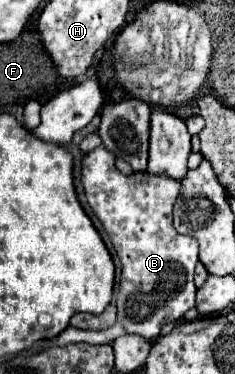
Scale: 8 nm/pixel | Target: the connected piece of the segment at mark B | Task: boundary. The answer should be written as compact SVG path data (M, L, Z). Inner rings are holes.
M98 146L96 150L88 152L82 158L80 180L84 186L86 202L92 208L92 212L96 214L96 218L102 222L106 234L112 240L112 246L114 246L118 258L120 258L120 264L122 264L120 290L118 290L118 298L116 298L118 320L114 326L108 326L98 332L82 332L82 330L68 326L60 336L42 340L42 342L34 344L30 350L26 348L24 352L20 352L20 356L32 356L50 346L66 346L66 344L80 344L80 342L112 344L112 340L116 340L118 336L124 336L124 334L138 334L146 340L154 340L154 338L158 338L164 324L180 320L186 310L194 308L194 296L196 296L194 268L198 264L198 242L192 236L180 236L172 226L172 206L178 198L180 182L170 180L168 176L154 176L150 172L134 172L134 174L126 176L116 170L114 156L104 146Z

